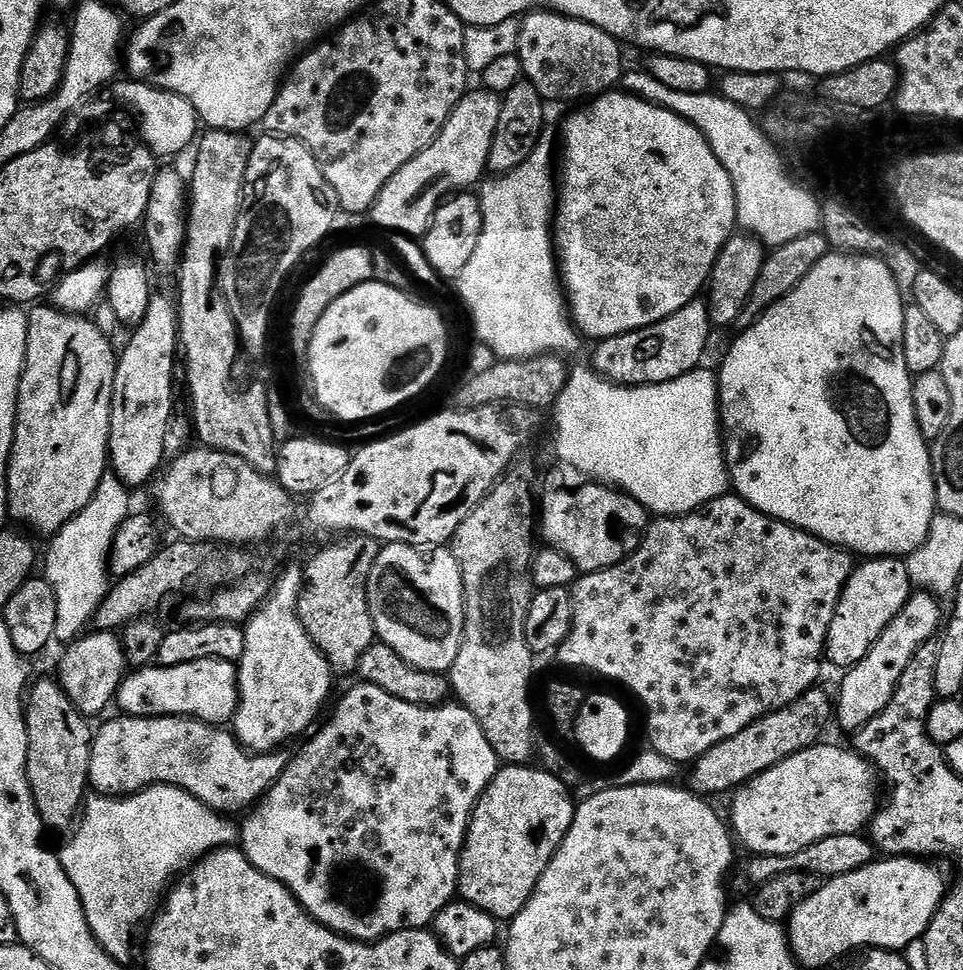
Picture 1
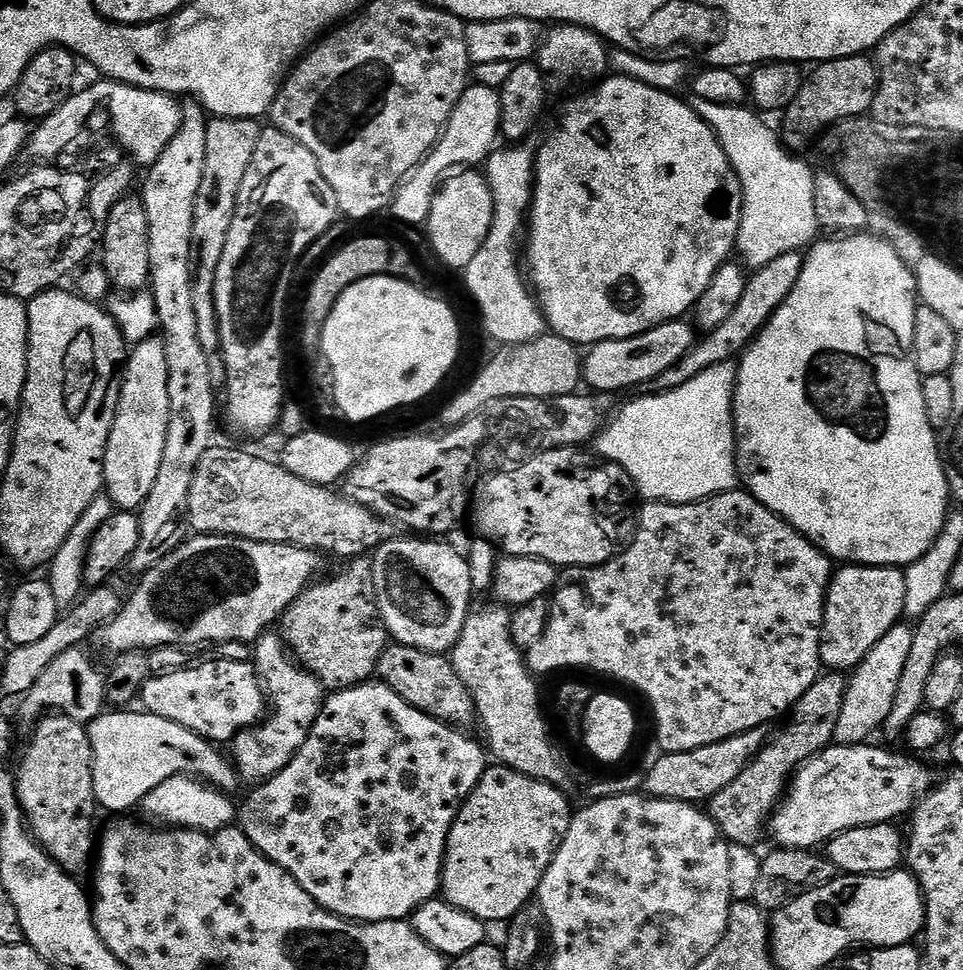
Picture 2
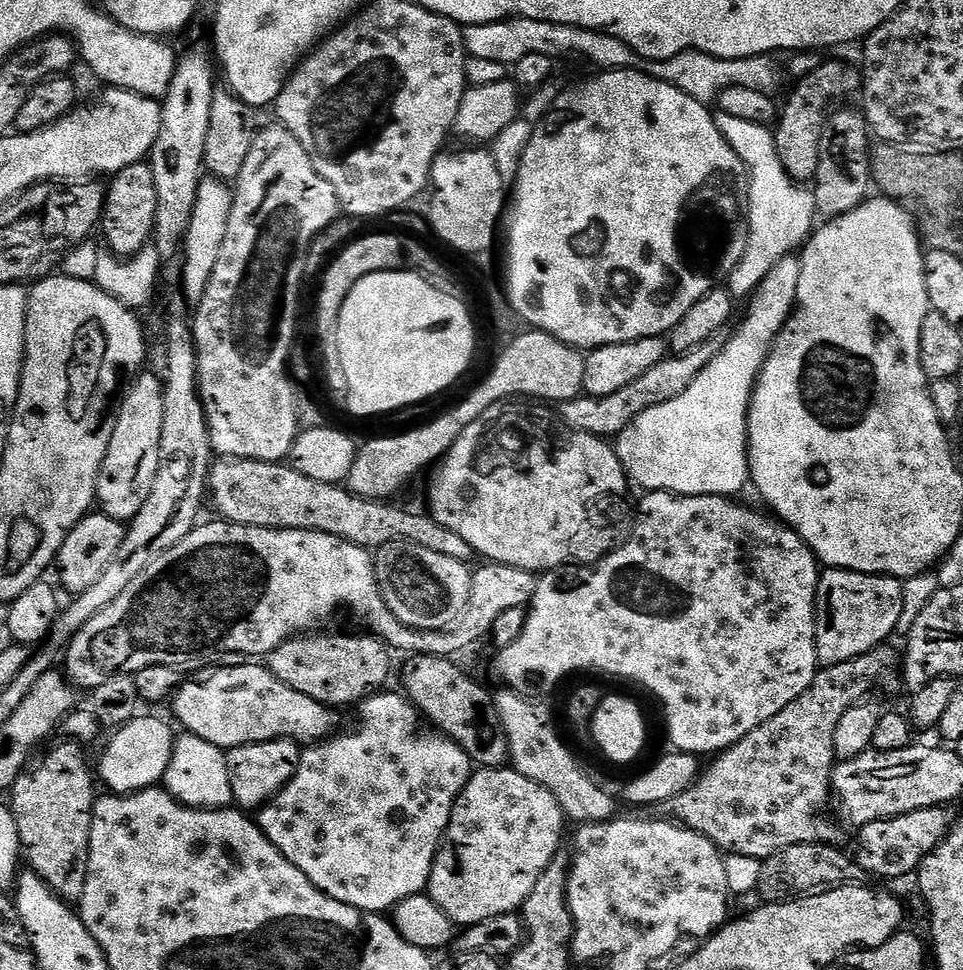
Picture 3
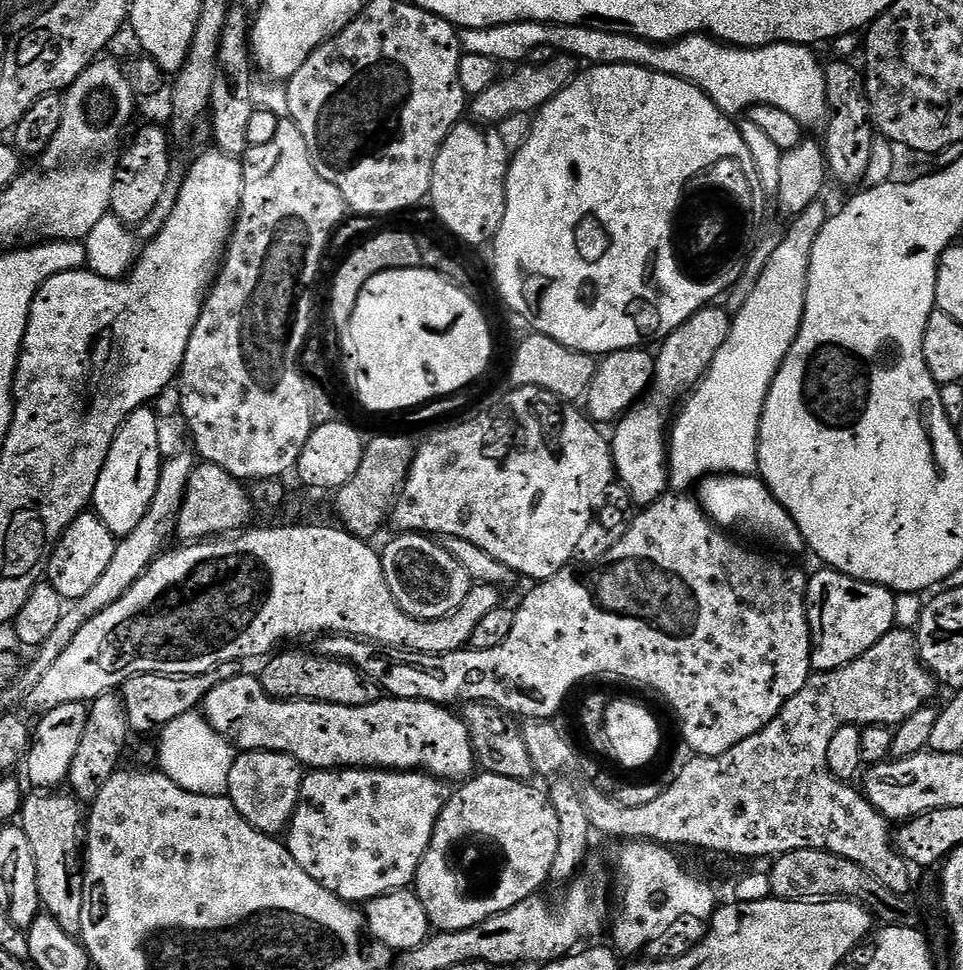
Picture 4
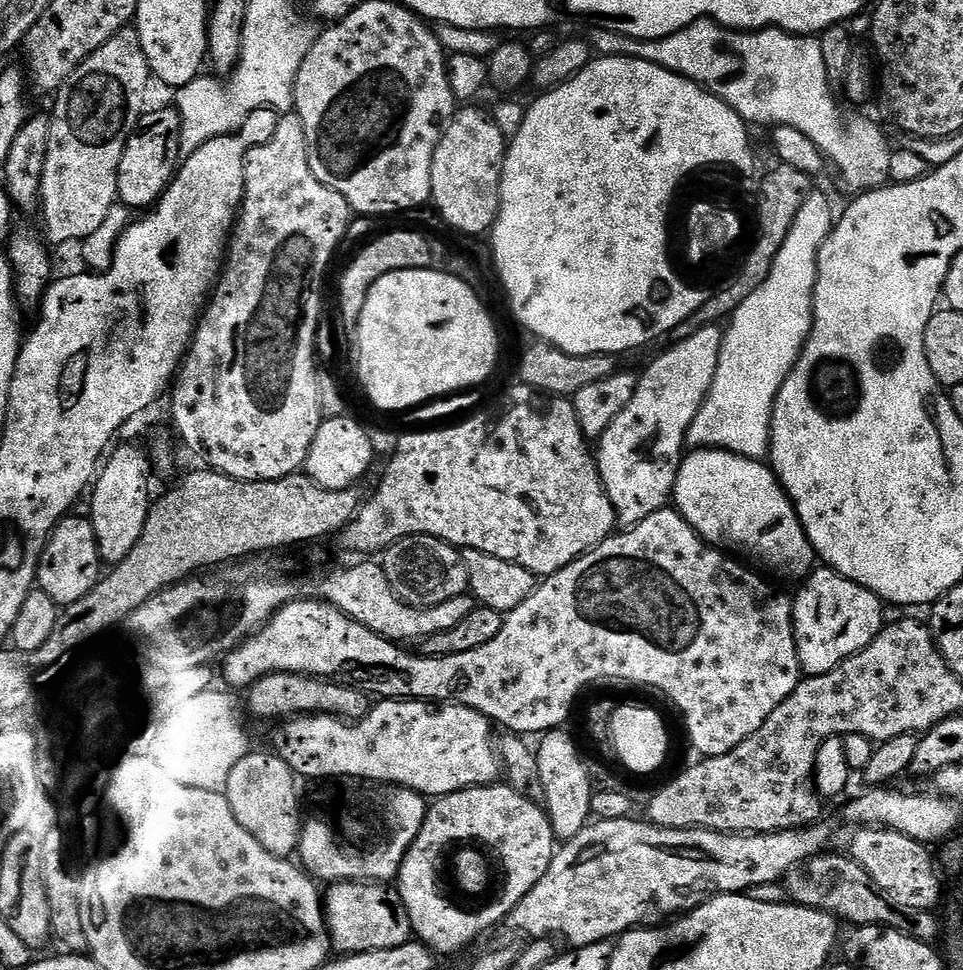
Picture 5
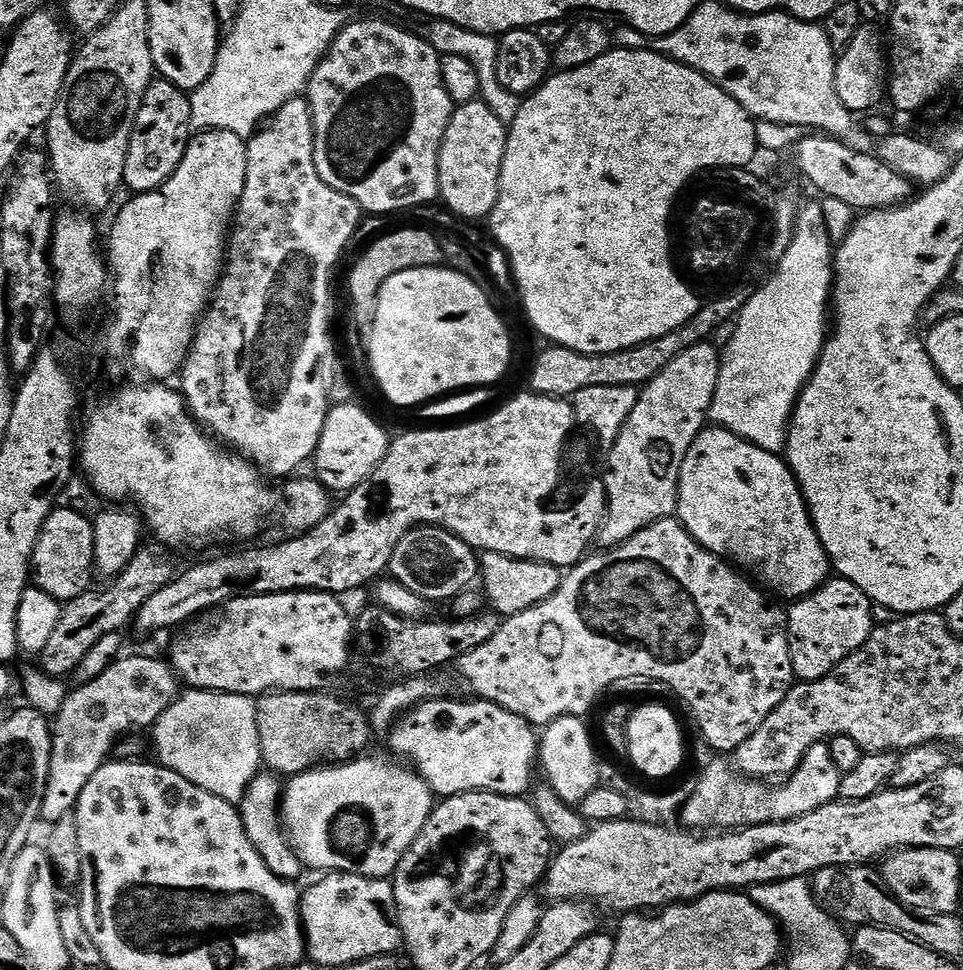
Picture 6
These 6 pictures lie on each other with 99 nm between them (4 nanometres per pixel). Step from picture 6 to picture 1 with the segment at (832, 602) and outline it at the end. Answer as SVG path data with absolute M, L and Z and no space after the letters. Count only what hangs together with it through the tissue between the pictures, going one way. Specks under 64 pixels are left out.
M868 558L857 563L851 578L844 583L838 606L828 627L828 639L824 642L826 660L839 670L853 668L878 642L882 630L906 606L914 587L908 578L905 561L900 558Z

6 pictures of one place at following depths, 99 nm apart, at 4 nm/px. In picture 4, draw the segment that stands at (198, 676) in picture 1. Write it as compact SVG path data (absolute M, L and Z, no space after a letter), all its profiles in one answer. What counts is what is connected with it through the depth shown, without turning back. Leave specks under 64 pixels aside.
M242 674L210 690L202 705L202 715L212 728L237 749L246 752L281 752L293 756L305 769L382 768L402 772L426 772L445 782L464 782L477 767L468 725L451 707L425 700L381 698L366 706L327 704L313 700L276 700L267 696L255 675Z

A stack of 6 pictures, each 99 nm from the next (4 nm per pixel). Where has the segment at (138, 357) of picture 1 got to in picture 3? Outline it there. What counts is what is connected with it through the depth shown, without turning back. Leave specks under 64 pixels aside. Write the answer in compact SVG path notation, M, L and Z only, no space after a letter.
M141 374L127 385L122 396L120 413L102 462L102 470L96 483L96 499L99 511L110 518L131 522L142 510L154 478L158 474L160 439L162 438L162 398L164 385L157 376Z

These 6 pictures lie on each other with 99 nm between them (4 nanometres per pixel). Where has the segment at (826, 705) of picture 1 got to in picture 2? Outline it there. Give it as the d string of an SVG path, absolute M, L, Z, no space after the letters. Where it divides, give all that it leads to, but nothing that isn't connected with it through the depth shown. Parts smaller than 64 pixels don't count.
M767 727L751 728L742 734L734 734L717 744L702 746L698 750L685 752L664 752L661 760L656 760L643 777L642 788L649 796L657 796L660 800L681 800L687 804L699 805L718 794L718 790L726 790L742 770L757 754L764 749L770 739Z

